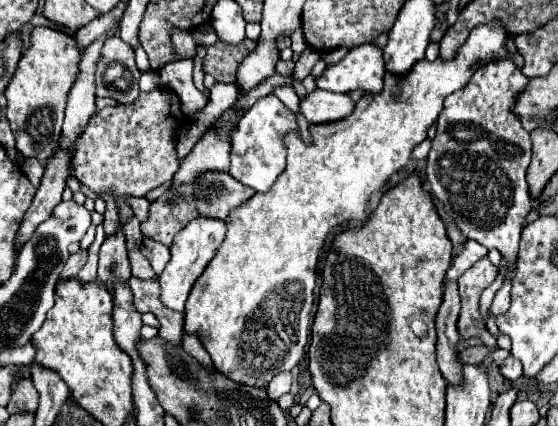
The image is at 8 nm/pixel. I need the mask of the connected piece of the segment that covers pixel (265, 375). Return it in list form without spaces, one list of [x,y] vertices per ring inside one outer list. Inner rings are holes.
[[[490,22],[472,30],[466,44],[458,50],[456,60],[442,62],[416,62],[410,74],[384,76],[384,90],[376,94],[366,94],[358,104],[352,116],[332,122],[332,124],[314,124],[310,134],[314,138],[312,146],[306,146],[298,132],[284,138],[288,148],[288,166],[264,194],[254,194],[244,206],[232,210],[226,220],[226,238],[222,248],[216,252],[216,258],[208,264],[208,270],[196,280],[190,290],[184,308],[184,334],[196,334],[200,344],[212,358],[214,370],[226,378],[264,388],[268,382],[282,370],[292,370],[304,356],[304,346],[308,344],[310,318],[314,306],[314,286],[316,286],[316,264],[324,238],[328,232],[350,220],[366,218],[366,204],[386,180],[398,172],[410,160],[412,146],[426,138],[426,130],[436,122],[442,102],[448,94],[466,86],[472,74],[484,66],[488,60],[498,60],[506,56],[504,42],[510,36],[500,26],[500,22]]]

